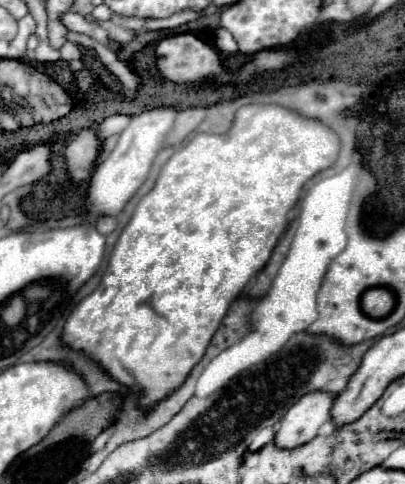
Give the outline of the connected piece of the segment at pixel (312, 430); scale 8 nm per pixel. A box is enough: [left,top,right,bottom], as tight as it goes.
[276,390,334,448]

